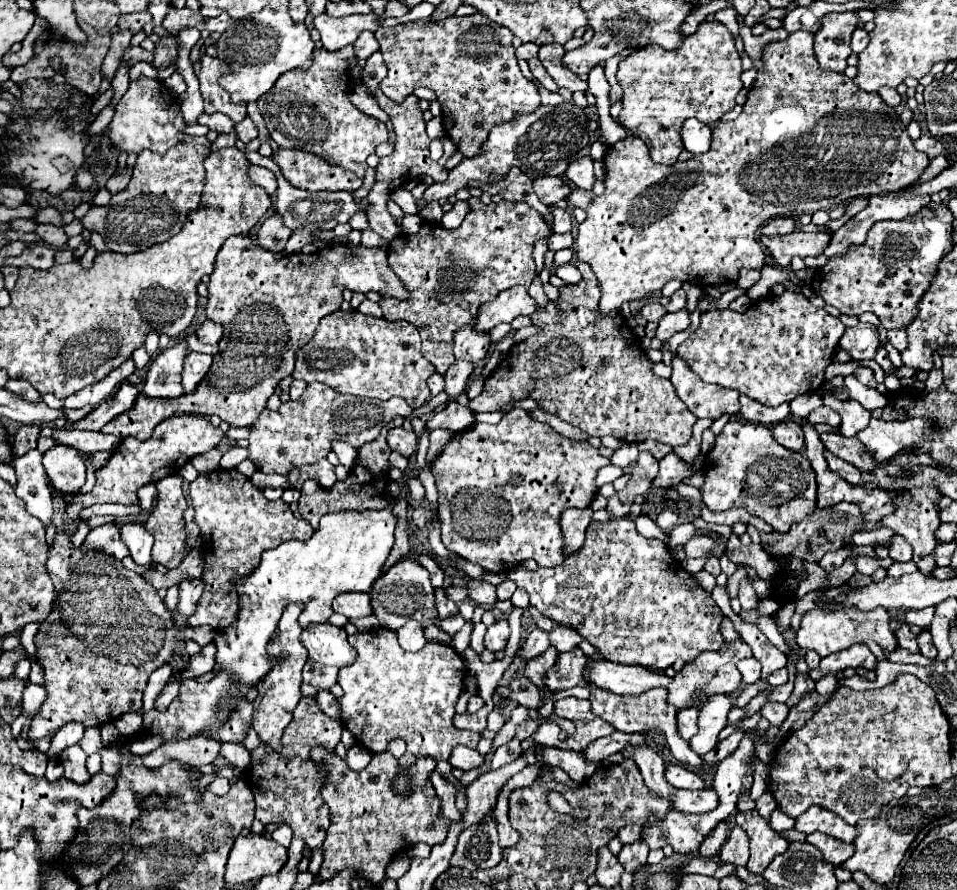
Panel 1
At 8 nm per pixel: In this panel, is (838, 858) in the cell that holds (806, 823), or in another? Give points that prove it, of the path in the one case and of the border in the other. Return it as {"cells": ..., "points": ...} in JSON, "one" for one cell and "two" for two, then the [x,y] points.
{"cells":"two","points":[[808,836],[811,833],[819,832],[822,834],[832,835],[835,839],[840,839],[845,843],[852,843]]}

